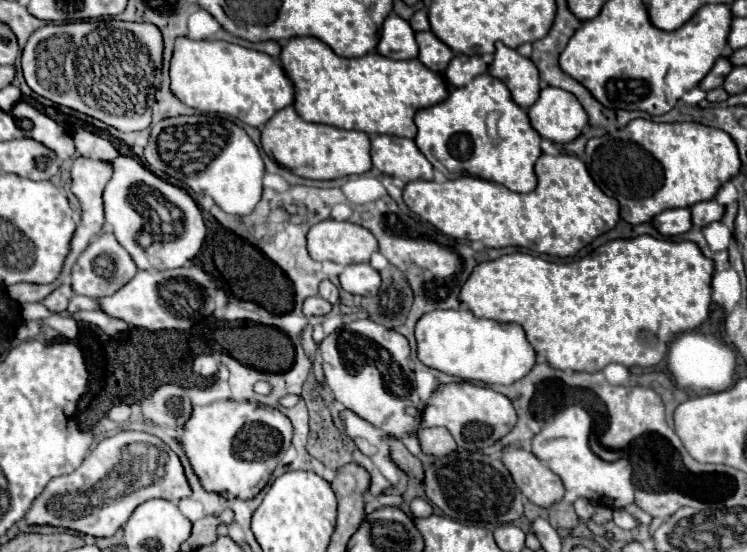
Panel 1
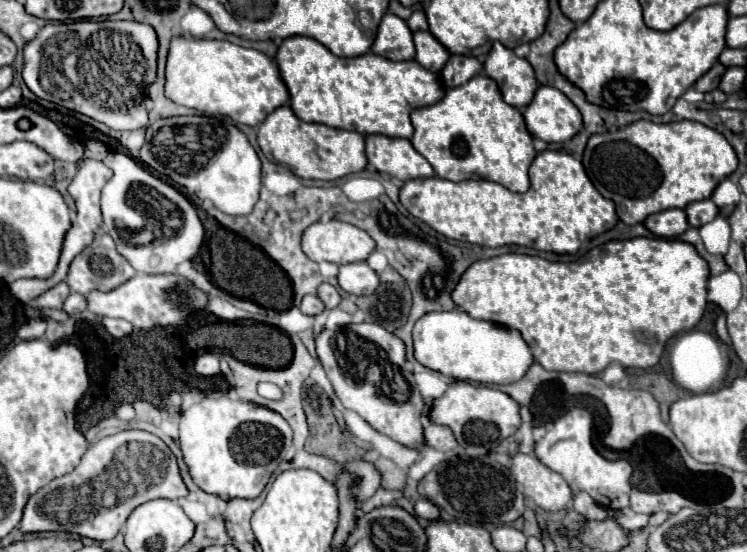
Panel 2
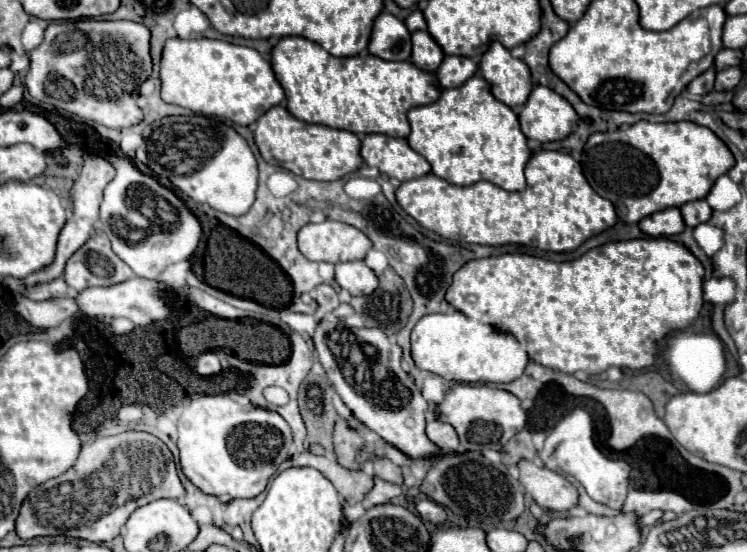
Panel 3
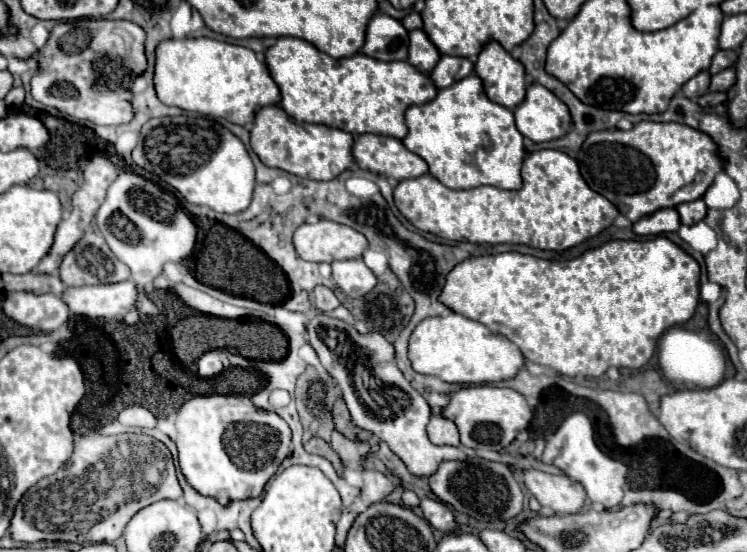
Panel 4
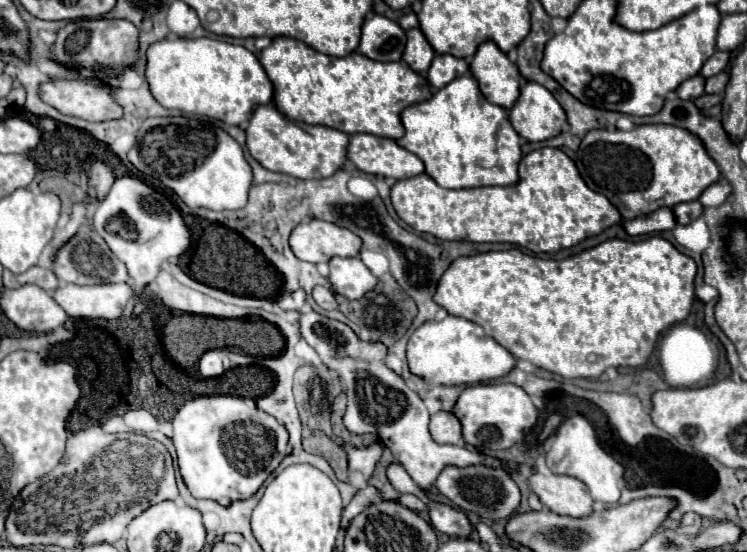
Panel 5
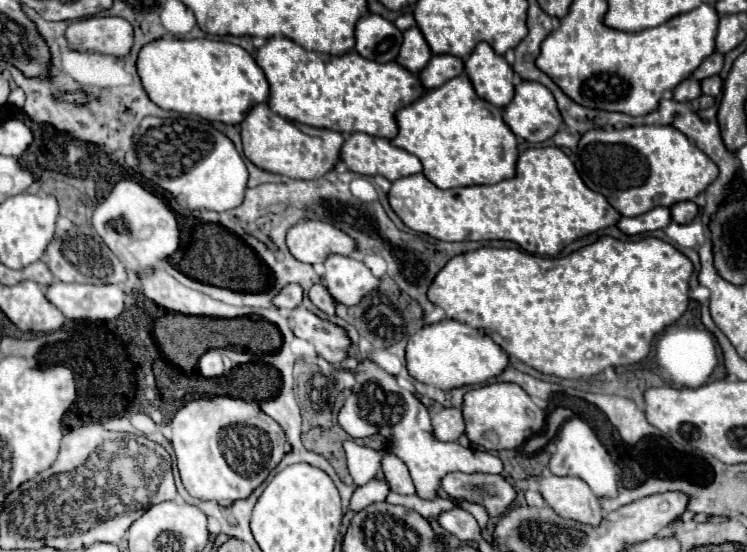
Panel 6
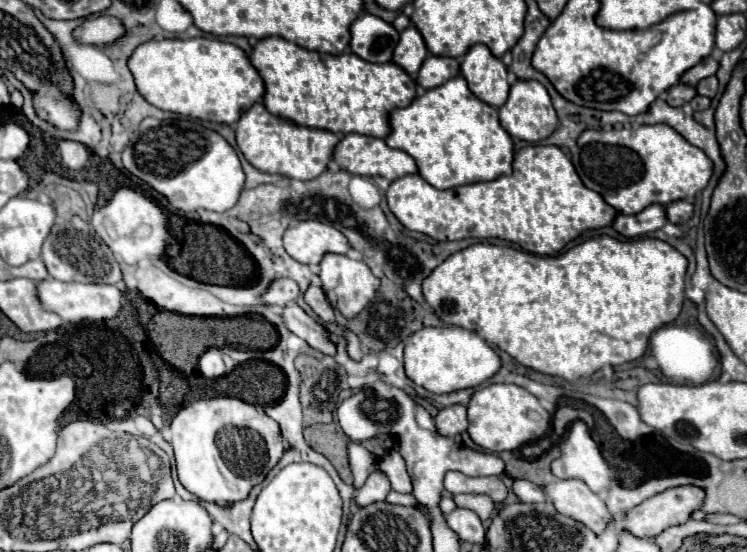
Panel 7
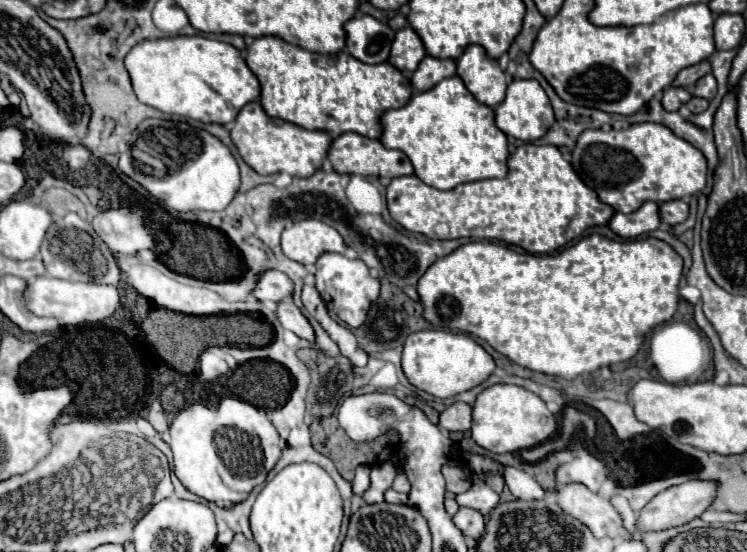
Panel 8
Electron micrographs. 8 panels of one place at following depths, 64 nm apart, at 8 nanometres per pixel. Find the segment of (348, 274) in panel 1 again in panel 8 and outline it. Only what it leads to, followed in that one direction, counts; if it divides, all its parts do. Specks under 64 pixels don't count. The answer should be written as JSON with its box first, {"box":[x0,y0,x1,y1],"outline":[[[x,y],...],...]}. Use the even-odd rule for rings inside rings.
{"box":[316,254,380,328],"outline":[[[322,254],[316,262],[316,288],[322,294],[326,306],[330,312],[334,312],[342,322],[356,328],[364,324],[366,314],[370,310],[370,304],[378,298],[380,292],[380,280],[370,276],[368,266],[362,260],[350,260],[342,254]]]}

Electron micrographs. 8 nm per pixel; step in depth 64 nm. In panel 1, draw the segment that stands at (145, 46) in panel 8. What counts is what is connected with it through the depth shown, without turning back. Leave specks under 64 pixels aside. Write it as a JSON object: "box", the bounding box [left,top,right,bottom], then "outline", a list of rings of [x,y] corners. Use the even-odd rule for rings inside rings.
{"box":[170,38,294,128],"outline":[[[178,38],[170,64],[170,80],[170,90],[186,106],[200,112],[230,114],[256,128],[294,102],[294,84],[272,56],[222,40]]]}

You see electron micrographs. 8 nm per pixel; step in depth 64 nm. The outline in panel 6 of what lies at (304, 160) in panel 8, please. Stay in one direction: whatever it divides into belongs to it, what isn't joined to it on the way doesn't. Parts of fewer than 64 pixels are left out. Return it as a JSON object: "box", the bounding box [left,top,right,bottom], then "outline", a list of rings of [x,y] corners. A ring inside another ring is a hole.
{"box":[240,104,344,180],"outline":[[[256,104],[240,124],[240,130],[246,158],[250,158],[258,168],[274,174],[298,180],[314,180],[334,170],[334,166],[340,162],[340,148],[344,144],[344,136],[340,132],[310,126],[310,134],[304,134],[294,122],[272,112],[268,104]]]}

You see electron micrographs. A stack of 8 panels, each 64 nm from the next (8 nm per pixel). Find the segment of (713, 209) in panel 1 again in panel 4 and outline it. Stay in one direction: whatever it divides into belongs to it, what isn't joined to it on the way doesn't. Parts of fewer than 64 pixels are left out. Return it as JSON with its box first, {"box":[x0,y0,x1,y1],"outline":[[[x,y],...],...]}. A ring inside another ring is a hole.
{"box":[676,200,708,226],"outline":[[[704,200],[684,202],[684,204],[680,204],[676,210],[680,212],[682,224],[686,224],[686,226],[692,226],[692,224],[696,224],[696,222],[704,220],[704,216],[706,216],[706,212],[708,212],[708,208],[706,208]]]}

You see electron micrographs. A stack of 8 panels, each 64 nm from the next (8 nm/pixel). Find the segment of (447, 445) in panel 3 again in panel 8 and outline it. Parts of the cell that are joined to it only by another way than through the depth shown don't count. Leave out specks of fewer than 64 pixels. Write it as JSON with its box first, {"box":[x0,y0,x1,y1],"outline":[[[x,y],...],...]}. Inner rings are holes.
{"box":[438,402,472,432],"outline":[[[454,402],[440,414],[438,426],[446,432],[466,432],[472,424],[472,406],[464,402]]]}

